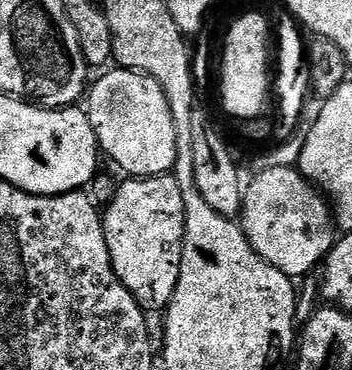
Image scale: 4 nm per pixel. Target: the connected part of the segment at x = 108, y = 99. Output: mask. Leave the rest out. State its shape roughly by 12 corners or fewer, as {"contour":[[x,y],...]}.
{"contour":[[140,71],[87,91],[98,148],[126,176],[170,174],[171,109]]}

